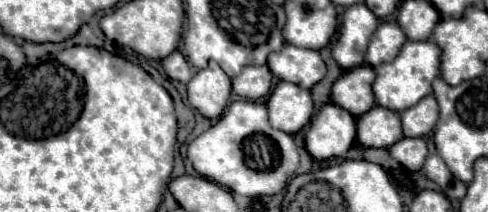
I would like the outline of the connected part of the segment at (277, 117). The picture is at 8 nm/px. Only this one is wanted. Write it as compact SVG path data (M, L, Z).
M279 82L267 100L269 122L275 130L295 134L299 132L313 114L313 100L309 90L291 84Z

